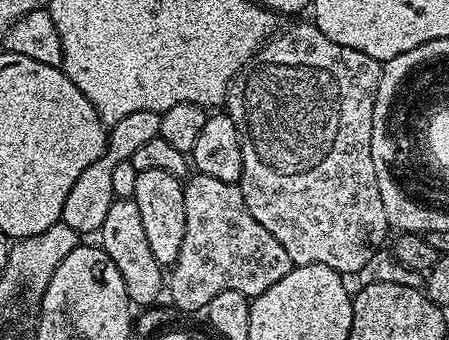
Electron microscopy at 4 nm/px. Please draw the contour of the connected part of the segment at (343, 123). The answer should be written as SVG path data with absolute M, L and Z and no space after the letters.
M313 21L298 22L295 26L279 29L274 37L269 39L249 62L243 66L242 71L234 77L230 85L230 91L226 93L224 103L225 113L236 124L242 155L244 156L244 168L242 169L242 195L244 204L248 204L248 212L284 244L284 252L293 260L295 266L307 266L308 264L324 264L332 268L337 274L351 276L357 270L362 270L374 258L378 245L386 238L388 227L384 216L384 203L380 201L380 188L376 184L375 166L372 165L371 141L372 141L372 108L376 99L376 92L380 88L380 76L382 75L382 63L377 62L372 56L364 56L364 52L356 52L356 48L344 48L314 25Z

